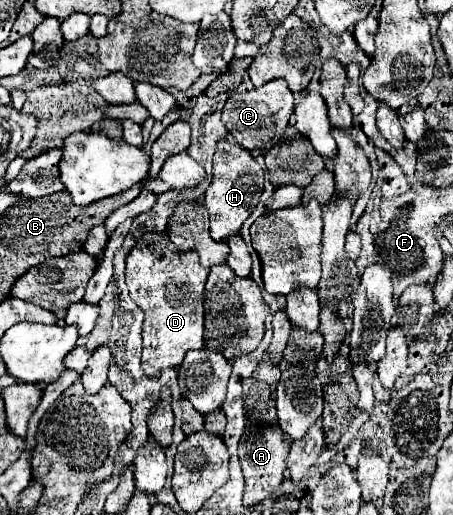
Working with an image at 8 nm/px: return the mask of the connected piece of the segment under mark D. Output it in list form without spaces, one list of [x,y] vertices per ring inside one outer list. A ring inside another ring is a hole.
[[[145,232],[127,254],[129,296],[145,312],[141,366],[147,376],[157,376],[169,366],[179,366],[187,350],[203,348],[203,288],[207,270],[199,264],[195,250],[181,252],[173,242],[157,232]]]

